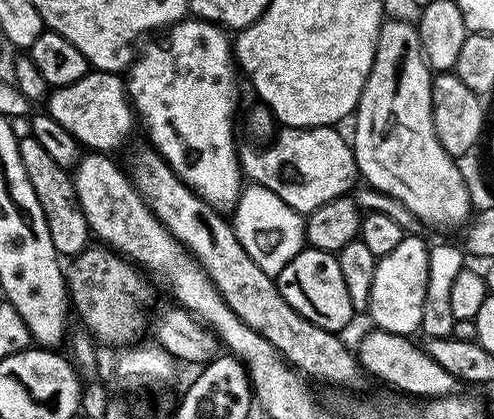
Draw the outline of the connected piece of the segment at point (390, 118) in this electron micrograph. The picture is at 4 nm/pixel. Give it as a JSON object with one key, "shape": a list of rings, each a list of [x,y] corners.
{"shape":[[[389,18],[380,24],[380,36],[376,42],[376,60],[372,62],[370,73],[366,77],[366,85],[360,94],[360,104],[356,106],[354,112],[354,120],[356,119],[356,132],[350,135],[352,151],[356,154],[356,170],[359,178],[364,179],[376,191],[381,191],[384,195],[389,195],[392,199],[397,199],[406,210],[412,215],[417,215],[424,223],[429,223],[432,227],[460,227],[463,228],[469,222],[472,211],[472,199],[468,196],[468,183],[464,180],[464,175],[460,172],[460,167],[455,158],[446,153],[446,149],[442,149],[442,145],[436,136],[434,129],[434,121],[432,120],[432,80],[433,72],[428,66],[428,62],[424,59],[424,50],[420,44],[420,32],[415,26],[412,27],[408,23],[403,23],[400,19]]]}

